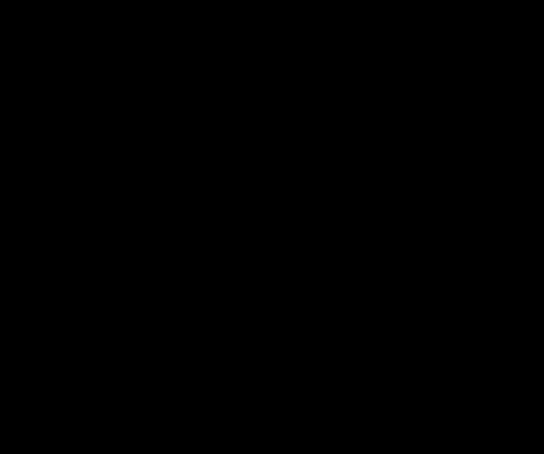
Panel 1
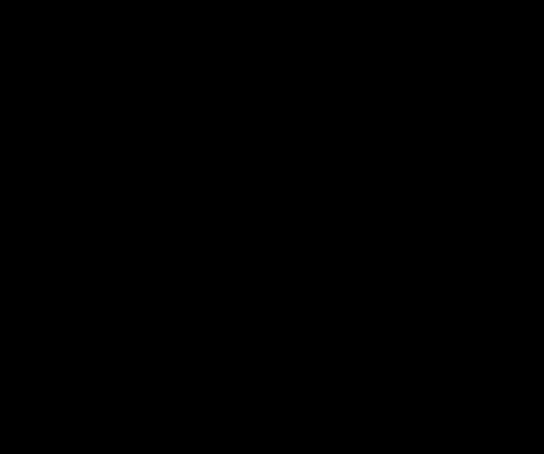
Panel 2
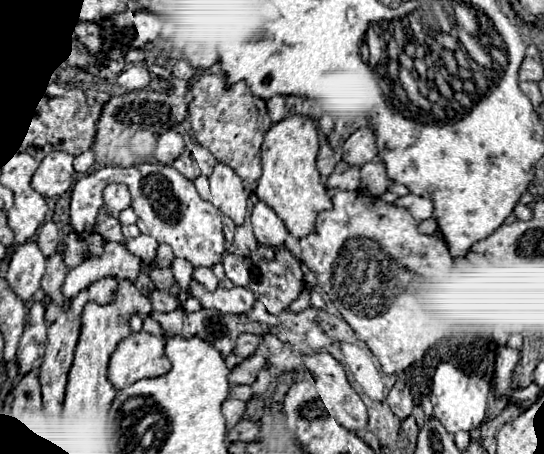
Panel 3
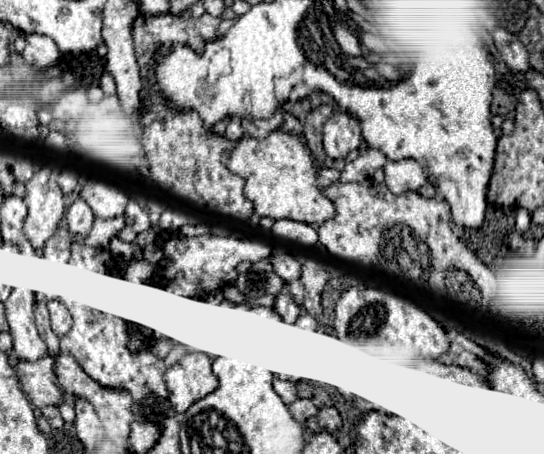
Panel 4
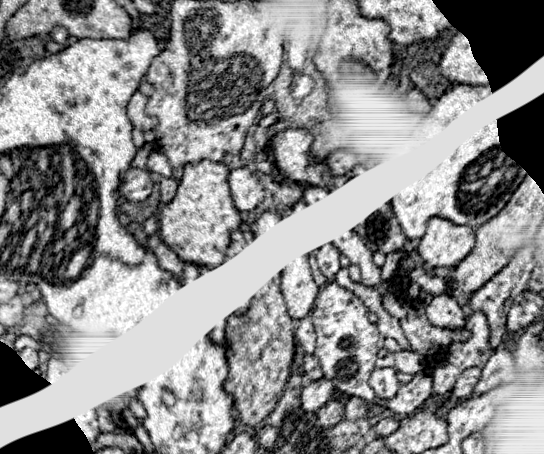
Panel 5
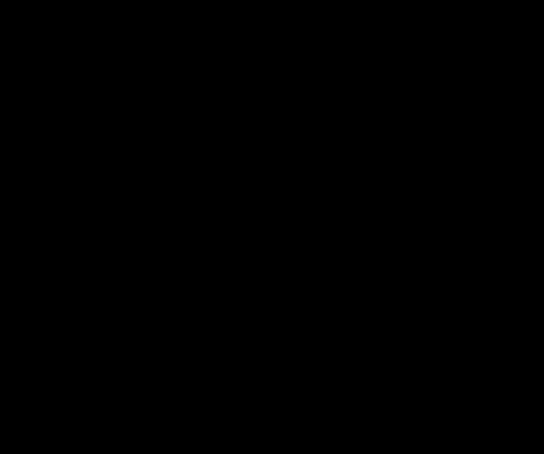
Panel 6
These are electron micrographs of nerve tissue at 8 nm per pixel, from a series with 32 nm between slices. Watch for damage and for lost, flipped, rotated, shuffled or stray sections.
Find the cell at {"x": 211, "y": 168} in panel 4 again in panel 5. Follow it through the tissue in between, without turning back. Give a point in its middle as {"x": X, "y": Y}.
{"x": 261, "y": 348}

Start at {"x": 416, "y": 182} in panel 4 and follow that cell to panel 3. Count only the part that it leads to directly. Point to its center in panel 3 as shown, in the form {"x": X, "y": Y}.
{"x": 420, "y": 206}

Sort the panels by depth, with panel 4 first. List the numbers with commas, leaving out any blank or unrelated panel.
4, 5, 3

